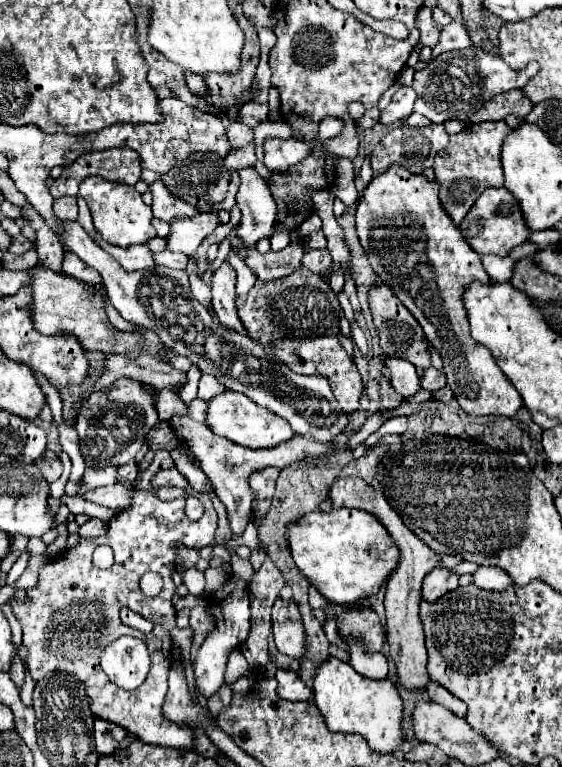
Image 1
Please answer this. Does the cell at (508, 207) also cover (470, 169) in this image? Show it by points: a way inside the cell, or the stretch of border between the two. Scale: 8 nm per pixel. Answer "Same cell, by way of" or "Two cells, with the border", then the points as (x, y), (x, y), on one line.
Two cells, with the border (458, 225), (487, 188), (504, 187)

